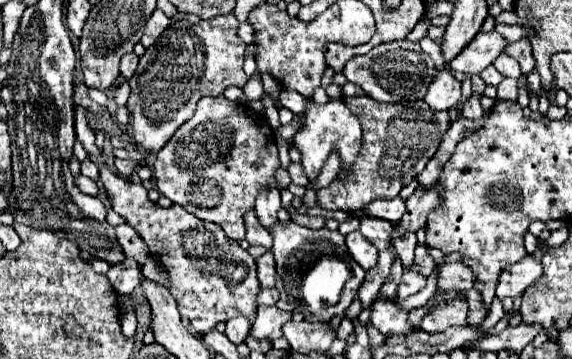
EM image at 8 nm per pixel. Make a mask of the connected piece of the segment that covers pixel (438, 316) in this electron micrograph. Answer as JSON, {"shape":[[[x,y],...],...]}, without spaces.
{"shape":[[[443,291],[437,293],[439,295],[439,305],[427,313],[427,317],[421,321],[421,329],[427,333],[441,333],[451,325],[467,325],[465,317],[467,317],[467,305],[463,301],[463,297],[457,297],[453,301],[443,301]]]}

